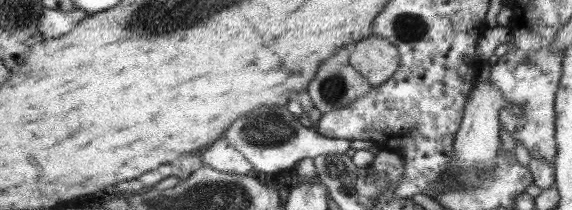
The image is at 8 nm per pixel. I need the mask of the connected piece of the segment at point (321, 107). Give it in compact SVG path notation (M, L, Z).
M351 46L349 49L339 49L339 53L331 57L331 61L323 63L323 69L319 69L315 79L310 81L311 87L306 88L313 108L320 114L339 110L359 100L372 88L367 80L349 65L348 55L351 51Z

